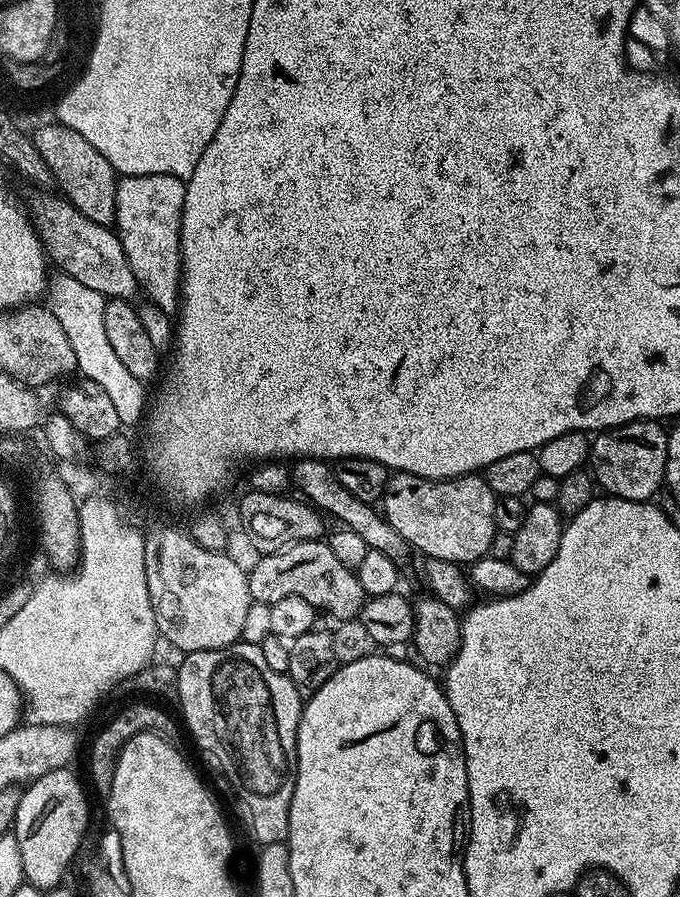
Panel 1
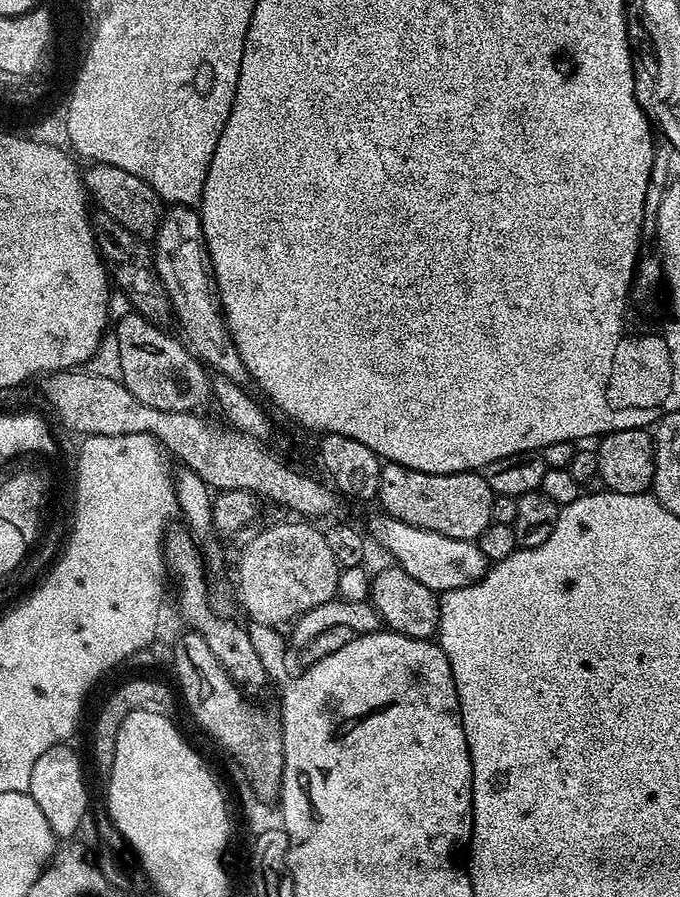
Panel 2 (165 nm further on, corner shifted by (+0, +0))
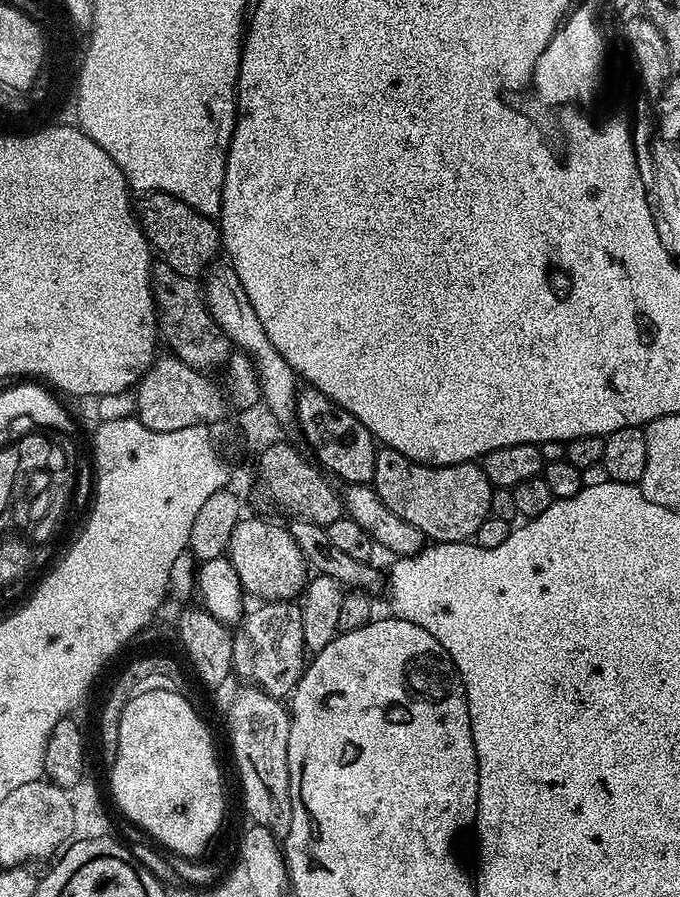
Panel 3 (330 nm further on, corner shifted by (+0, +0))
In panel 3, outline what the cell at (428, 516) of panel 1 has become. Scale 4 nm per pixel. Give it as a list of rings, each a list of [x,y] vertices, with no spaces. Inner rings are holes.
[[[381,447],[374,462],[374,478],[371,487],[376,490],[376,497],[386,505],[398,518],[402,518],[410,526],[414,526],[429,541],[437,544],[463,544],[475,537],[478,526],[490,515],[492,507],[493,486],[486,478],[483,467],[479,463],[466,464],[420,464],[416,460],[398,454],[398,450]]]

